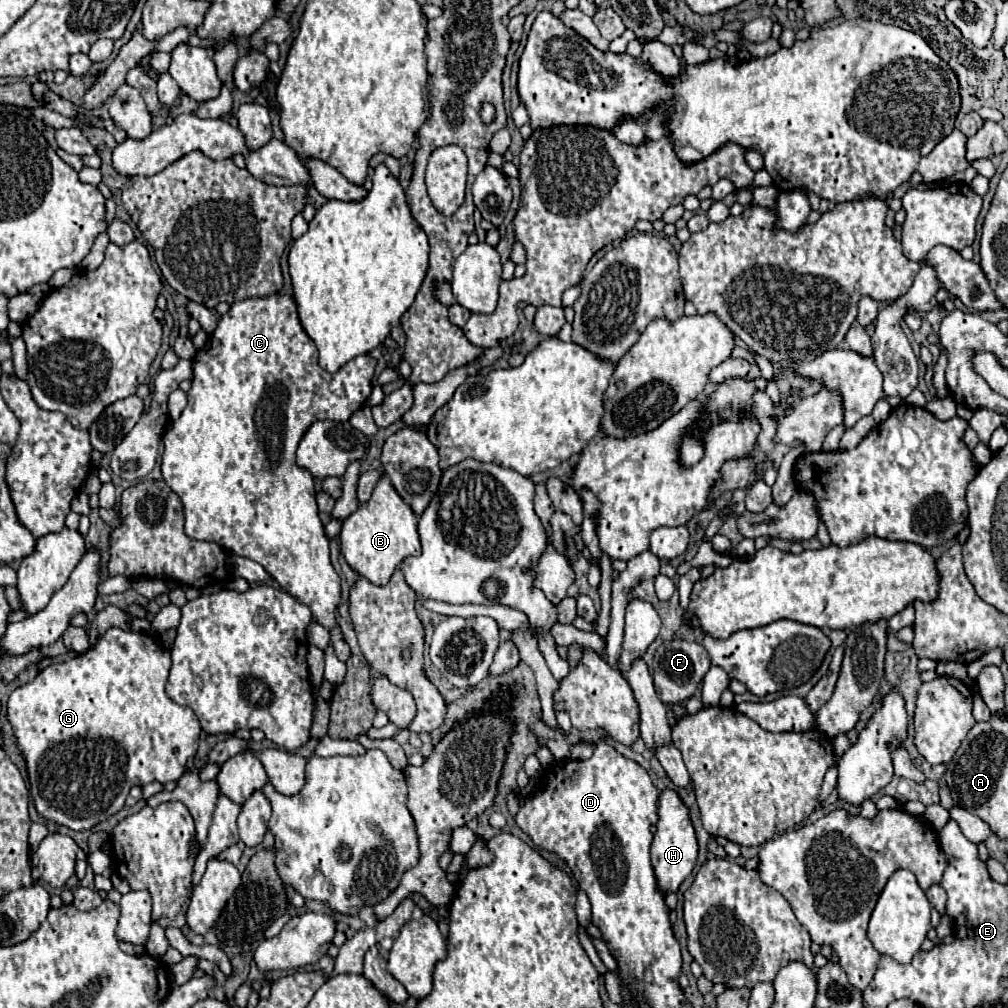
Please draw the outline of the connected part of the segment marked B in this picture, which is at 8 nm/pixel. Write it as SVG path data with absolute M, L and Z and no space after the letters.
M384 473L368 503L360 505L342 525L340 531L340 551L346 563L362 577L374 585L386 585L396 571L396 567L410 555L420 553L420 539L416 531L414 511L398 497Z

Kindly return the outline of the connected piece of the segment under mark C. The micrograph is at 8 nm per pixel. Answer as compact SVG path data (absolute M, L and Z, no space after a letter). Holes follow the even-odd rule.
M270 295L270 297L256 297L256 299L246 299L246 301L238 301L230 307L230 311L226 315L222 315L218 329L208 337L206 345L202 349L196 351L194 355L194 379L192 379L192 389L188 391L188 405L182 411L182 415L172 423L170 433L166 433L162 437L164 441L164 455L162 455L162 475L166 485L180 497L182 507L184 507L184 531L188 537L192 539L202 539L202 541L212 541L218 543L222 549L232 551L240 557L248 557L256 563L260 563L274 581L278 581L278 585L290 593L298 603L310 607L312 611L312 619L316 623L320 623L322 627L326 627L330 631L330 641L334 647L334 653L340 661L348 661L350 657L350 647L344 641L342 629L336 623L336 609L340 605L340 577L334 571L332 563L330 563L330 541L324 533L324 525L320 523L318 517L318 505L316 505L316 491L314 491L314 479L310 473L306 473L306 469L296 465L296 447L302 439L302 435L306 433L306 429L320 419L332 419L332 421L348 421L350 415L360 409L366 399L372 393L372 375L374 375L374 367L376 361L370 355L360 355L352 361L348 361L344 367L340 367L336 373L328 373L326 369L322 369L318 365L318 353L316 353L316 345L314 341L304 333L300 321L298 321L298 313L296 313L296 303L290 295ZM268 443L276 443L276 447L280 445L280 449L270 449L268 453Z

